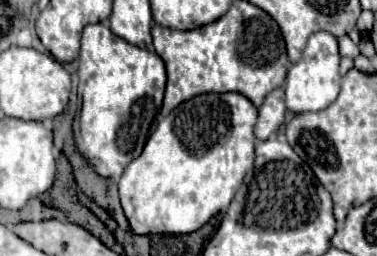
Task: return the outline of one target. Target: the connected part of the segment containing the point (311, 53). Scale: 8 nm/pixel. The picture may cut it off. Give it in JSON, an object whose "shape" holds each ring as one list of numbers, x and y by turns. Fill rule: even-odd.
{"shape":[[326,31,314,33,308,39,308,45,302,53,302,59,288,69,288,77,286,77,286,85,284,85,286,107,292,113,306,113,306,111,326,109,332,101,336,101,336,97,340,93,338,63,340,63,340,53,338,53,336,37,326,33]]}

